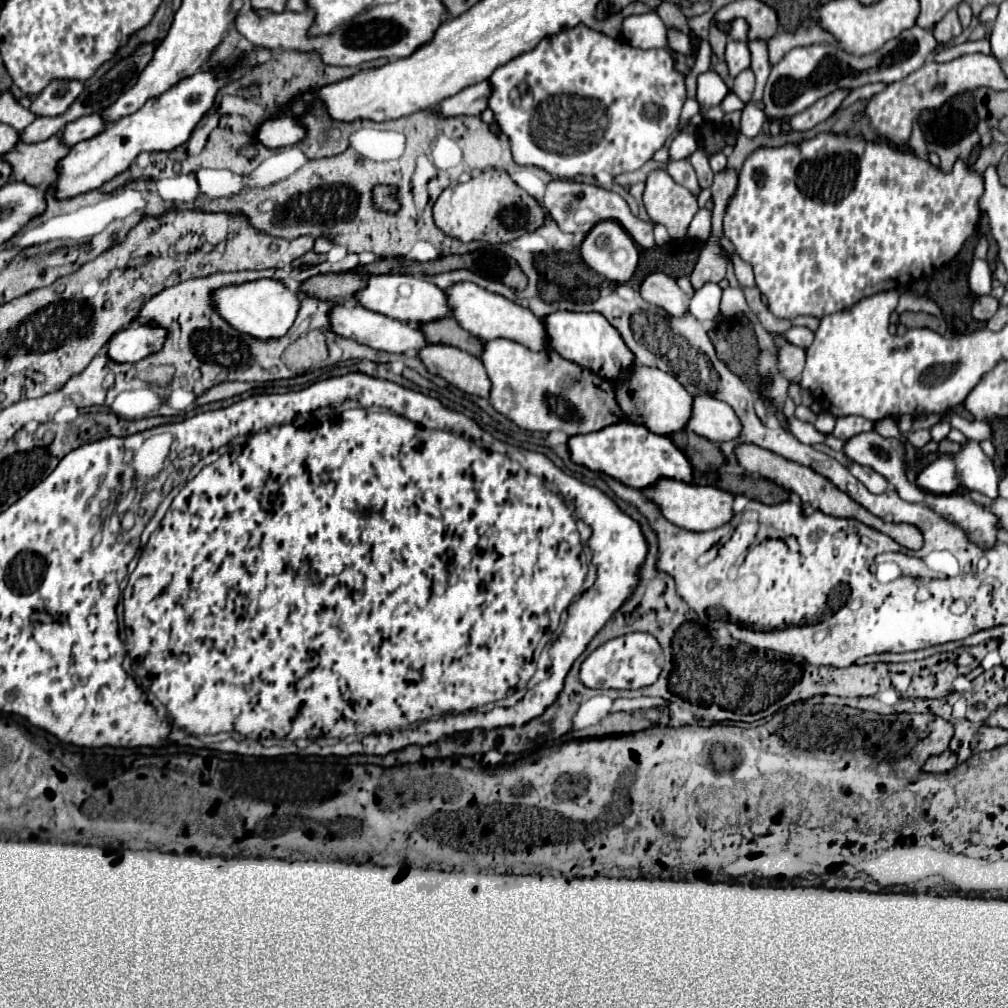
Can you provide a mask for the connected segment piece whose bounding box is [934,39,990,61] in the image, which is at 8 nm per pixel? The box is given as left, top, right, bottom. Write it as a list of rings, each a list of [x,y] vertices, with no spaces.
[[[980,39],[980,41],[970,41],[970,43],[962,43],[962,45],[956,45],[952,49],[946,49],[938,55],[934,55],[936,61],[950,61],[954,57],[960,57],[964,53],[984,53],[988,55],[990,53],[990,43],[986,39]]]

